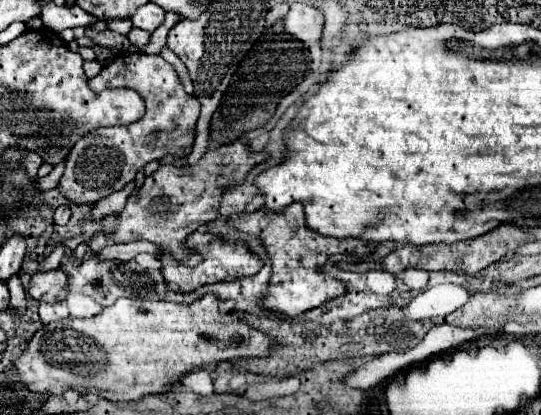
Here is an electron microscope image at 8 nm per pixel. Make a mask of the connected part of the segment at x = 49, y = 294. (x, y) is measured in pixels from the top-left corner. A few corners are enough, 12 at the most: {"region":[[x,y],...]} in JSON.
{"region":[[57,268],[35,274],[27,292],[35,300],[59,302],[69,286]]}

